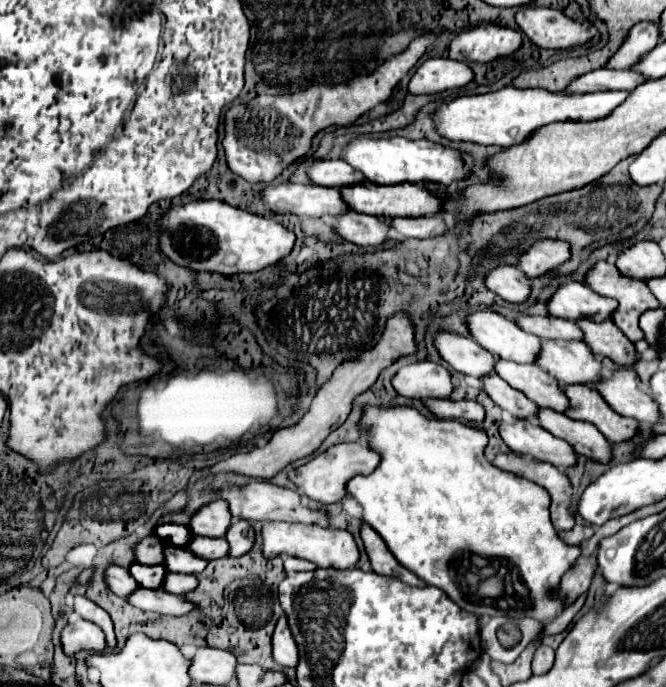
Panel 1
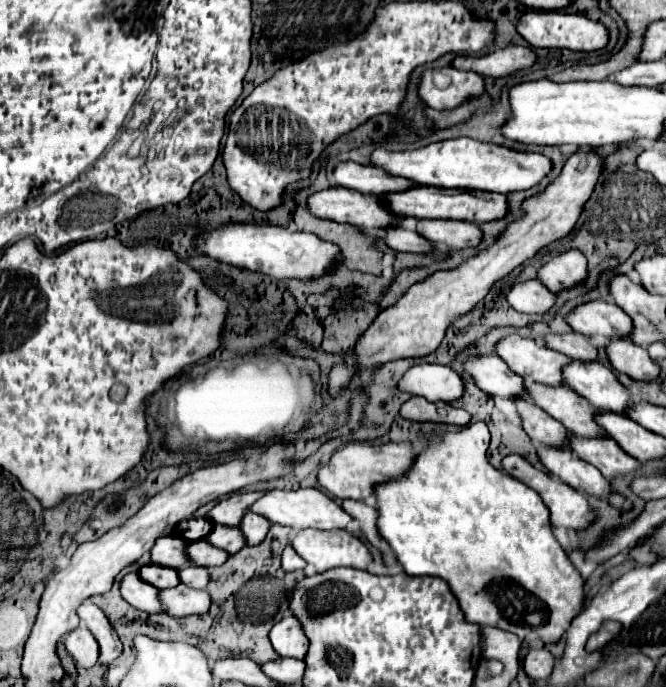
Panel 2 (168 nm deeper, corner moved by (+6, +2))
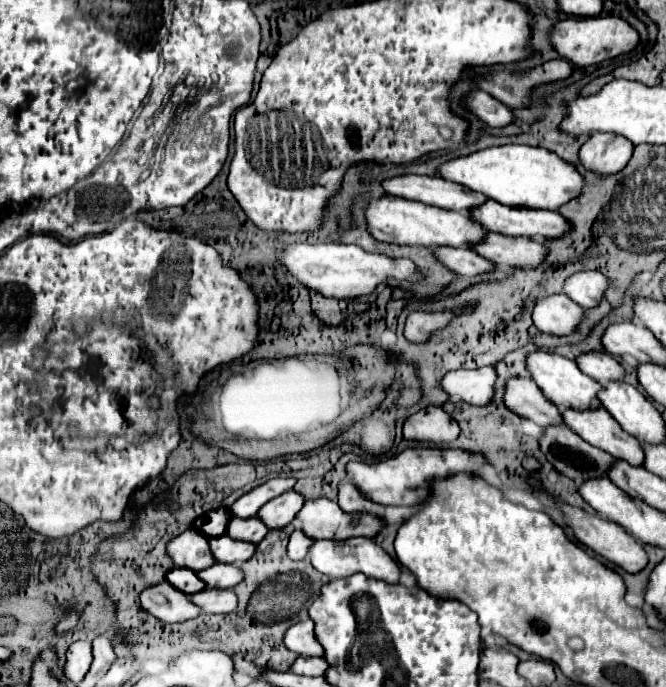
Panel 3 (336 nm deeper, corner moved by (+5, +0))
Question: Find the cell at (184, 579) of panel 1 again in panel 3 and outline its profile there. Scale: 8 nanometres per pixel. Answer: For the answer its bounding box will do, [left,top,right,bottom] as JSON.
[196,564,242,588]

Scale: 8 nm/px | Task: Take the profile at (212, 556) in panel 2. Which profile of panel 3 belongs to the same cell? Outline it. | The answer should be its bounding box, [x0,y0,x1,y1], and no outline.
[210,536,254,564]

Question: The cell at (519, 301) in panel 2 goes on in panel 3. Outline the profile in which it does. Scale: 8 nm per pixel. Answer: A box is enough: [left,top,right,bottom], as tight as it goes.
[532,294,584,336]

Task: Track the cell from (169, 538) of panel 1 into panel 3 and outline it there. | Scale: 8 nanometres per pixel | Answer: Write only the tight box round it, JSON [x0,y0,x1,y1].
[194,508,230,538]

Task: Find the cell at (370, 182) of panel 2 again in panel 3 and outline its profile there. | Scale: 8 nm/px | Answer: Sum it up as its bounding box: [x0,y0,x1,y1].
[382,176,486,212]

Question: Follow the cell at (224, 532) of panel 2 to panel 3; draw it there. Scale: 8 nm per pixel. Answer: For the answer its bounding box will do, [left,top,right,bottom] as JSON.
[226,516,268,544]

